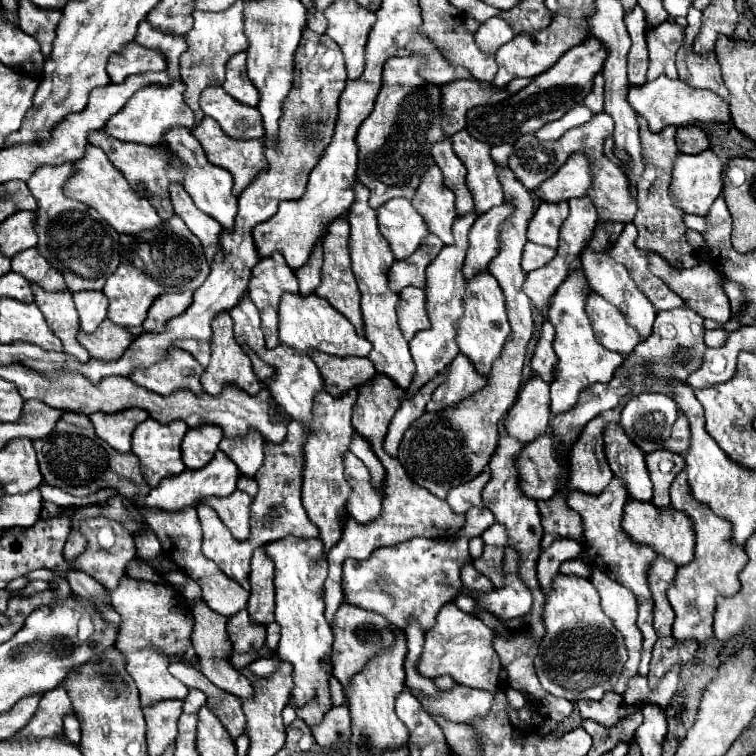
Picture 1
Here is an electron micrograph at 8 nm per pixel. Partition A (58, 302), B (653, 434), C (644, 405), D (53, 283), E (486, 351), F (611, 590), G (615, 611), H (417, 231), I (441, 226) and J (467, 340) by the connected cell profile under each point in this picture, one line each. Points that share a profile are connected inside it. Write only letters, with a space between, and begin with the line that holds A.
A
B C
D
E J
F G
H
I

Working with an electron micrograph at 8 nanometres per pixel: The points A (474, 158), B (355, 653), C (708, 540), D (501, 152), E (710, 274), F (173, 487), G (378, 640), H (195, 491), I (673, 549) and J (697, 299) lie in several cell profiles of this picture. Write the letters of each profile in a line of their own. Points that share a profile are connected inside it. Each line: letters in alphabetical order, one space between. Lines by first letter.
A
B G
C
D
E J
F H
I

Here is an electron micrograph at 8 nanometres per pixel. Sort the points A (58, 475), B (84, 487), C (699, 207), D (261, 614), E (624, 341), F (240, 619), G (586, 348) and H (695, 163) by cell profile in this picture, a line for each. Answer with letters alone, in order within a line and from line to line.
A B
C H
D
E
F
G

